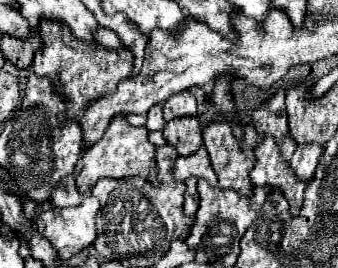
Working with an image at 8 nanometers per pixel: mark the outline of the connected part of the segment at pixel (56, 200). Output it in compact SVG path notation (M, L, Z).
M67 177L63 185L55 187L51 194L51 203L55 208L66 208L77 206L82 203L83 195L77 193L75 189L75 177Z

